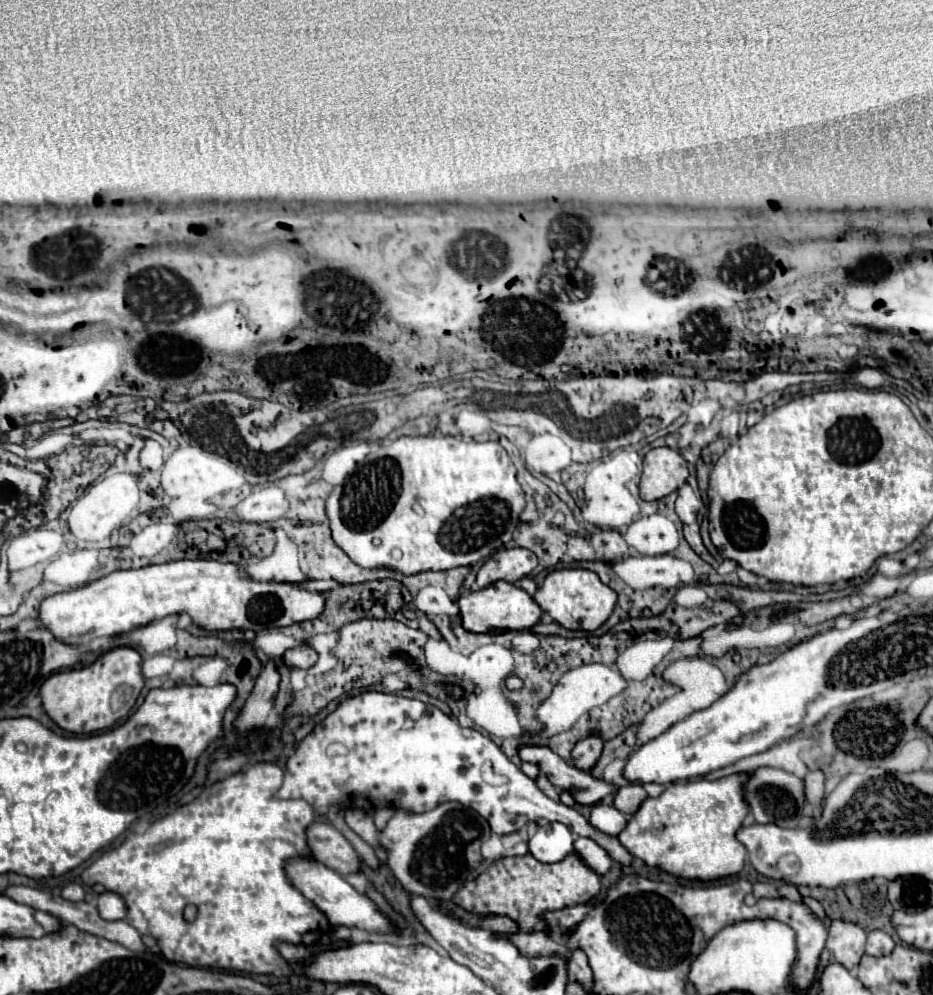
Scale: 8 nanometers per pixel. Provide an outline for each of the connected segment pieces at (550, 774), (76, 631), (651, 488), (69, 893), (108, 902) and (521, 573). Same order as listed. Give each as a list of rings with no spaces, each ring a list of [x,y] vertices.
[[[523,746],[519,750],[519,756],[525,762],[539,764],[541,772],[549,778],[549,782],[553,782],[559,790],[569,792],[577,804],[591,806],[591,804],[613,800],[613,796],[617,794],[617,788],[619,788],[617,784],[599,780],[591,776],[589,772],[581,772],[579,768],[567,766],[565,760],[553,754],[549,748]]]
[[[175,560],[167,564],[153,564],[147,568],[137,570],[115,570],[105,578],[99,578],[91,584],[85,584],[77,590],[61,592],[49,596],[41,604],[41,622],[55,634],[55,638],[73,644],[83,646],[91,642],[97,636],[117,636],[123,632],[129,632],[133,628],[145,626],[151,620],[159,620],[171,614],[189,614],[193,624],[203,630],[263,630],[263,628],[281,628],[299,624],[305,620],[313,620],[321,616],[325,610],[325,594],[311,592],[303,584],[289,584],[289,582],[257,582],[247,576],[243,568],[239,568],[233,562],[219,562],[219,560]]]
[[[653,448],[643,458],[639,496],[643,500],[661,500],[685,484],[689,476],[685,458],[671,448]]]
[[[71,882],[71,884],[67,884],[67,886],[63,888],[61,896],[63,896],[65,900],[73,900],[73,902],[79,902],[79,900],[83,900],[83,896],[85,896],[85,890],[83,890],[83,886],[79,886],[79,884]]]
[[[103,892],[97,900],[97,908],[101,912],[103,920],[121,920],[125,918],[125,902],[115,892]]]
[[[505,548],[495,552],[477,572],[479,588],[487,588],[497,580],[519,582],[537,568],[537,556],[527,548]]]

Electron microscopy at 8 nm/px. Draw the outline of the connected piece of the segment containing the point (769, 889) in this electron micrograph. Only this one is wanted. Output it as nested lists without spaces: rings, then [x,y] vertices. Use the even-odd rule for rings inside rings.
[[[753,884],[753,894],[755,898],[781,898],[777,888],[773,884]]]

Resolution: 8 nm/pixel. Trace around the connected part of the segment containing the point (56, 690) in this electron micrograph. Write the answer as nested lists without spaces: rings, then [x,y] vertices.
[[[115,648],[85,668],[55,672],[41,686],[41,702],[47,716],[65,732],[93,734],[123,720],[143,688],[141,656],[133,648]]]

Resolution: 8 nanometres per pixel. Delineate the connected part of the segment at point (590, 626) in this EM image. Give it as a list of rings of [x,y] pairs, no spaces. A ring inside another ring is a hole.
[[[565,568],[565,570],[553,570],[547,574],[543,586],[535,592],[533,600],[541,606],[543,612],[547,612],[557,624],[569,630],[597,630],[613,612],[617,594],[605,586],[599,576],[591,570],[583,568]]]

